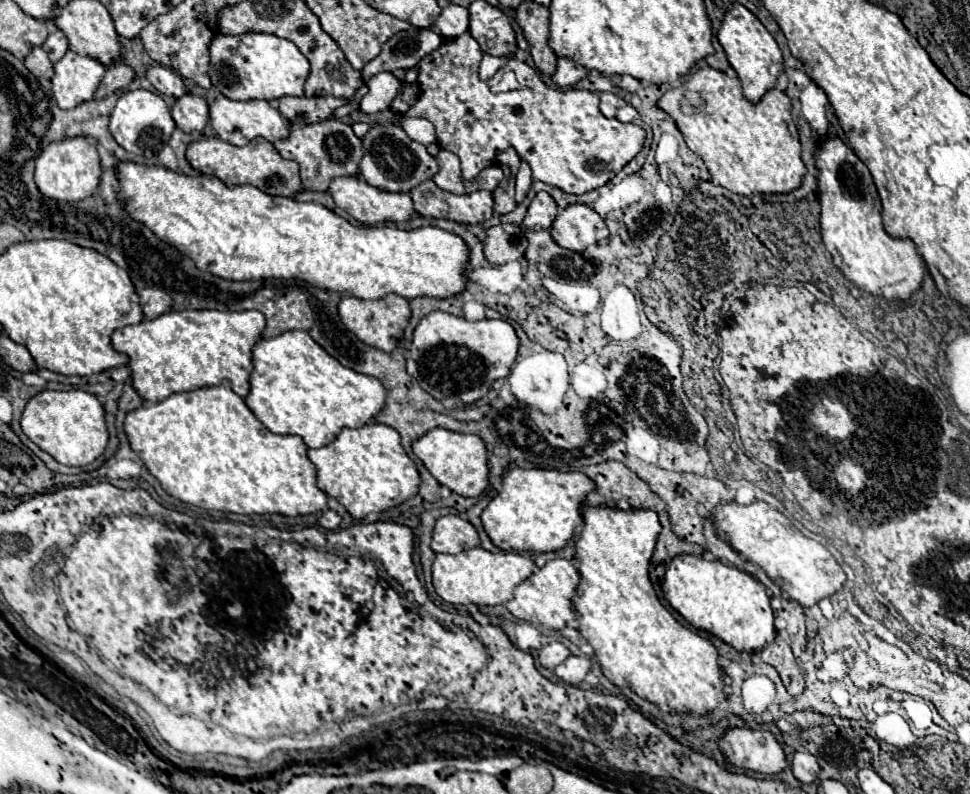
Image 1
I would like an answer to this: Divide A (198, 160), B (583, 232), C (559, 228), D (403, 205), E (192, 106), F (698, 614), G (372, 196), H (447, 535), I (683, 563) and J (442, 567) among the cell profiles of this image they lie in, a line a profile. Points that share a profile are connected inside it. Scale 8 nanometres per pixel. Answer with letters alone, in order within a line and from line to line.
A
B C
D G
E
F I
H
J

